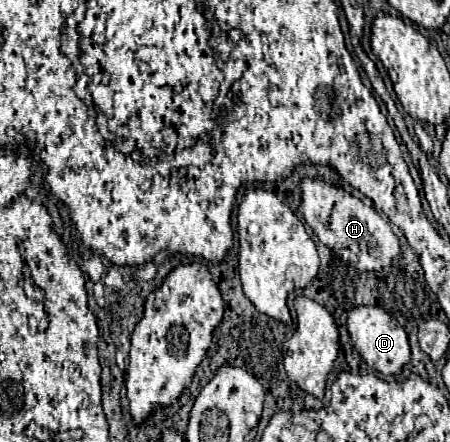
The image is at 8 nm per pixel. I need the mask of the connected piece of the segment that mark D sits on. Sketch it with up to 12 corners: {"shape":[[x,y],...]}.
{"shape":[[377,305],[353,307],[347,331],[383,375],[411,359],[405,329]]}

